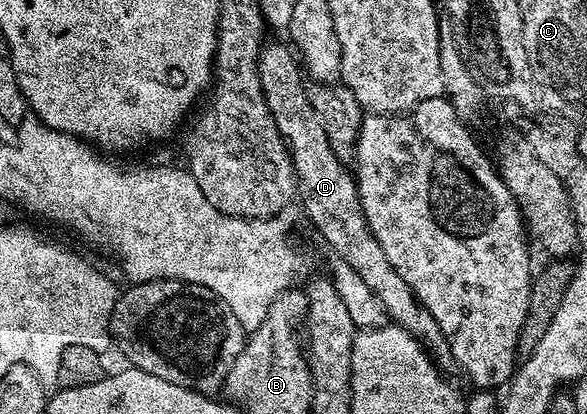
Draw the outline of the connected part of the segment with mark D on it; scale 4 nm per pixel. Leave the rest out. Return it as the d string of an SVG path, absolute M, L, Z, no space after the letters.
M268 40L260 49L259 78L269 115L291 150L298 204L303 204L312 227L323 236L324 243L335 252L334 256L349 263L349 267L353 267L353 271L365 279L369 291L381 299L381 307L385 307L388 318L416 337L440 366L450 366L453 361L451 348L441 327L437 327L437 319L429 315L409 283L405 283L405 279L393 271L389 259L385 259L385 251L381 251L381 243L377 243L365 219L352 170L337 159L337 155L333 155L333 147L329 147L329 138L325 136L325 127L321 127L321 119L317 119L317 111L313 111L313 103L309 103L300 62L296 54L284 45Z

